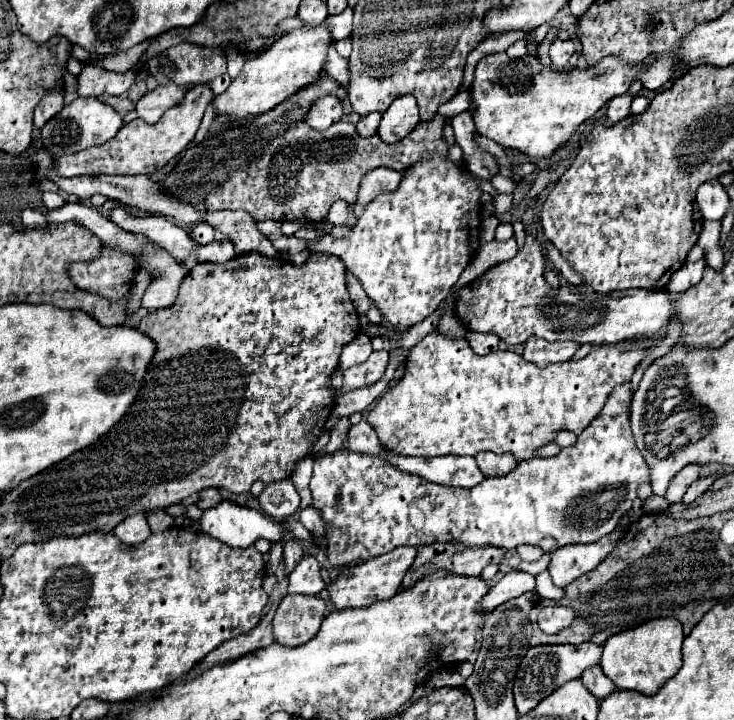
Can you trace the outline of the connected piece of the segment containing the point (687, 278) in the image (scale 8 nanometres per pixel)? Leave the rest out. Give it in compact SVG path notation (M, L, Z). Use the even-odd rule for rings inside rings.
M701 259L697 263L685 263L677 273L673 273L673 277L665 289L673 295L685 293L687 289L691 289L693 285L697 285L701 281L703 269L705 269L705 259Z

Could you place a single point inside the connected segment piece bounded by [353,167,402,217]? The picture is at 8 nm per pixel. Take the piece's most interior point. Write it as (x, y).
(383, 179)

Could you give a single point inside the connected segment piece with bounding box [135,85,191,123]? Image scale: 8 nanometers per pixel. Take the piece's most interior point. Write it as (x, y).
(151, 107)

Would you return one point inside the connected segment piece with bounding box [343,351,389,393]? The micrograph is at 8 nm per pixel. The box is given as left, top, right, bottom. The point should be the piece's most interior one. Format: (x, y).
(370, 372)

